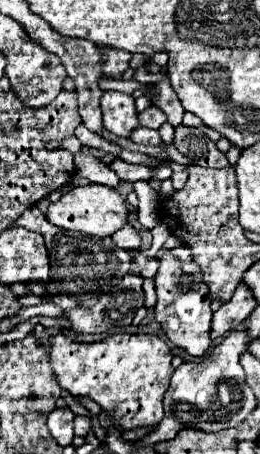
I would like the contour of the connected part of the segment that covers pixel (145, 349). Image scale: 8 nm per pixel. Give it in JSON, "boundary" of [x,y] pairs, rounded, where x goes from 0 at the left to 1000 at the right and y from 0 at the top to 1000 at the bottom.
{"boundary":[[[227,733],[196,742],[196,808],[235,857],[381,888],[473,945],[581,941],[627,923],[627,870],[665,826],[665,778],[604,738],[427,738],[365,756],[304,756]]]}

